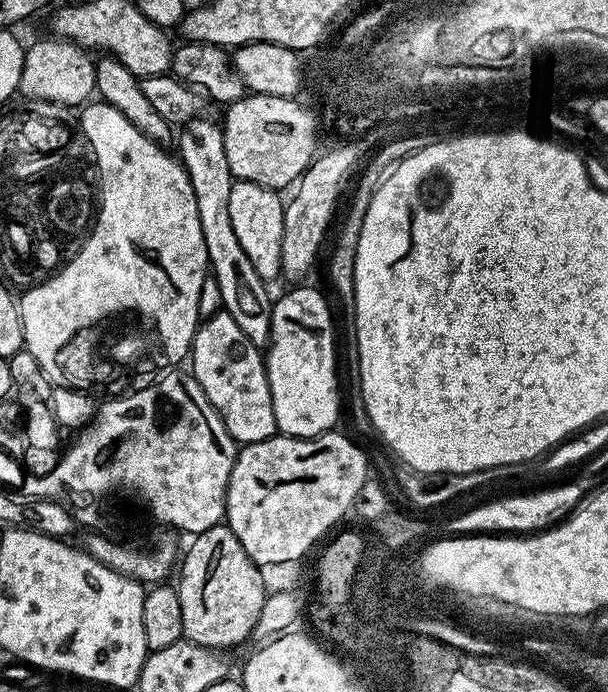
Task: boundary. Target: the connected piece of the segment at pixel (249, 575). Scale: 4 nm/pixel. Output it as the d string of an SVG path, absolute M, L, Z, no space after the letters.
M221 522L210 530L195 533L191 540L178 583L183 639L203 648L228 650L224 648L242 643L256 631L266 595L261 565L255 564L250 554L242 550L242 542L234 538L234 530L230 530L227 523Z

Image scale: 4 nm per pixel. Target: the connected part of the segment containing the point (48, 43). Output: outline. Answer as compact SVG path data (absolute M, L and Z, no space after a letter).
M51 39L27 45L22 62L19 95L24 95L25 101L45 100L61 106L83 105L96 90L96 65L93 57L88 57L91 55L85 49L70 40Z

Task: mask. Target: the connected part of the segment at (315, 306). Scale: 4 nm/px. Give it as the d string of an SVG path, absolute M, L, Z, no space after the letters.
M292 286L281 300L277 299L272 305L264 369L268 375L277 433L310 440L323 432L333 431L340 416L340 388L336 385L336 336L332 333L332 312L328 309L327 298L316 288L296 287L300 286Z

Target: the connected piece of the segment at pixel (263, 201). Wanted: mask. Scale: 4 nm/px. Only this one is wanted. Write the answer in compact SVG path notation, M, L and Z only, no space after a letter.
M236 180L230 190L230 223L234 225L234 234L238 238L246 258L258 270L265 282L281 279L282 273L282 234L284 233L284 206L279 191L254 182Z

